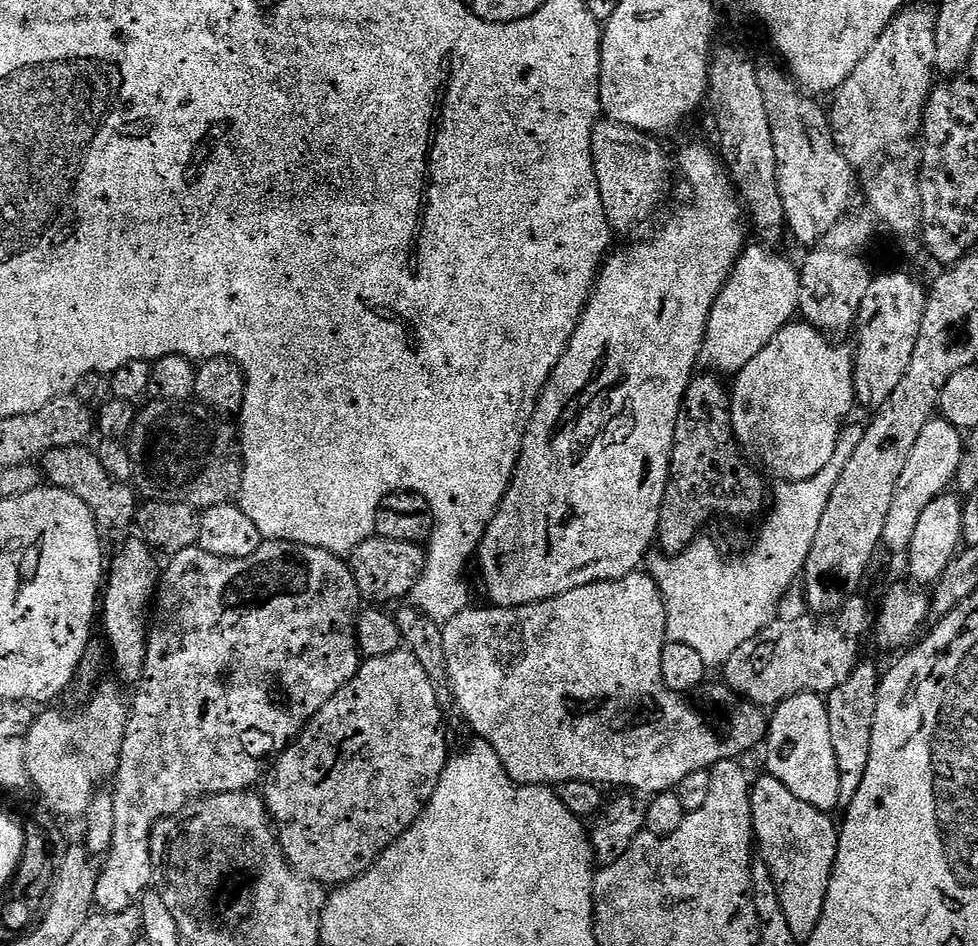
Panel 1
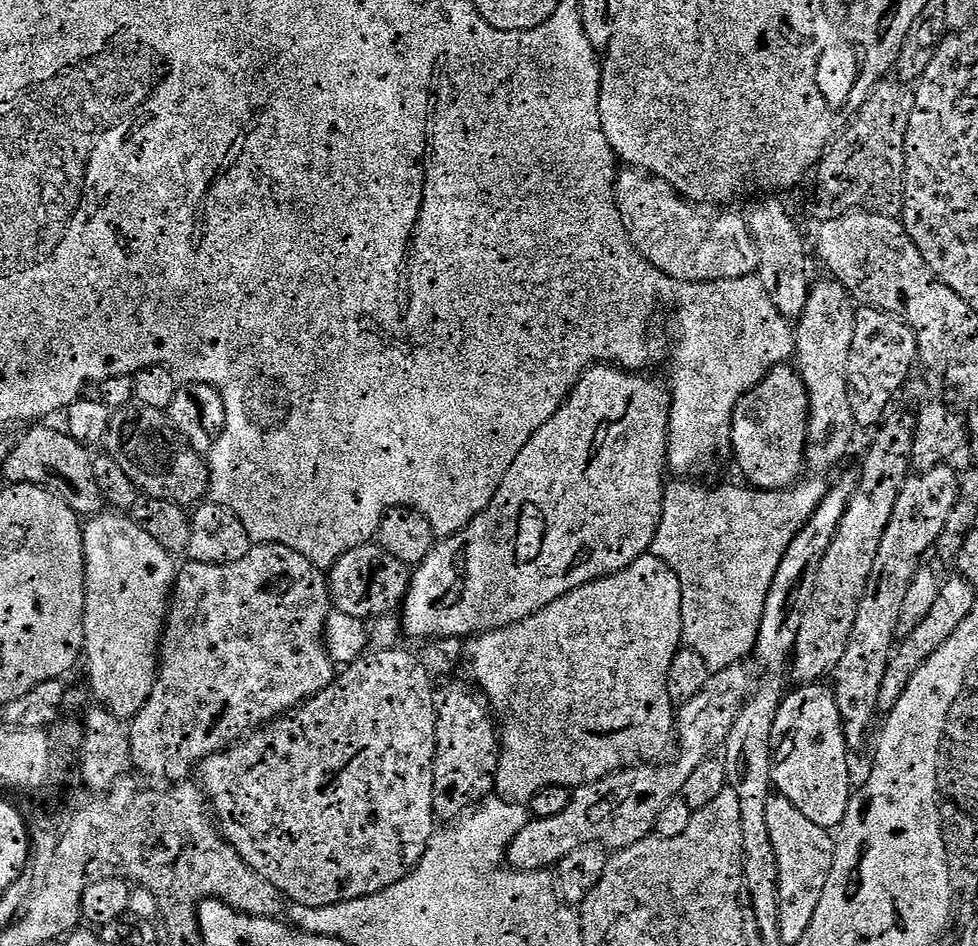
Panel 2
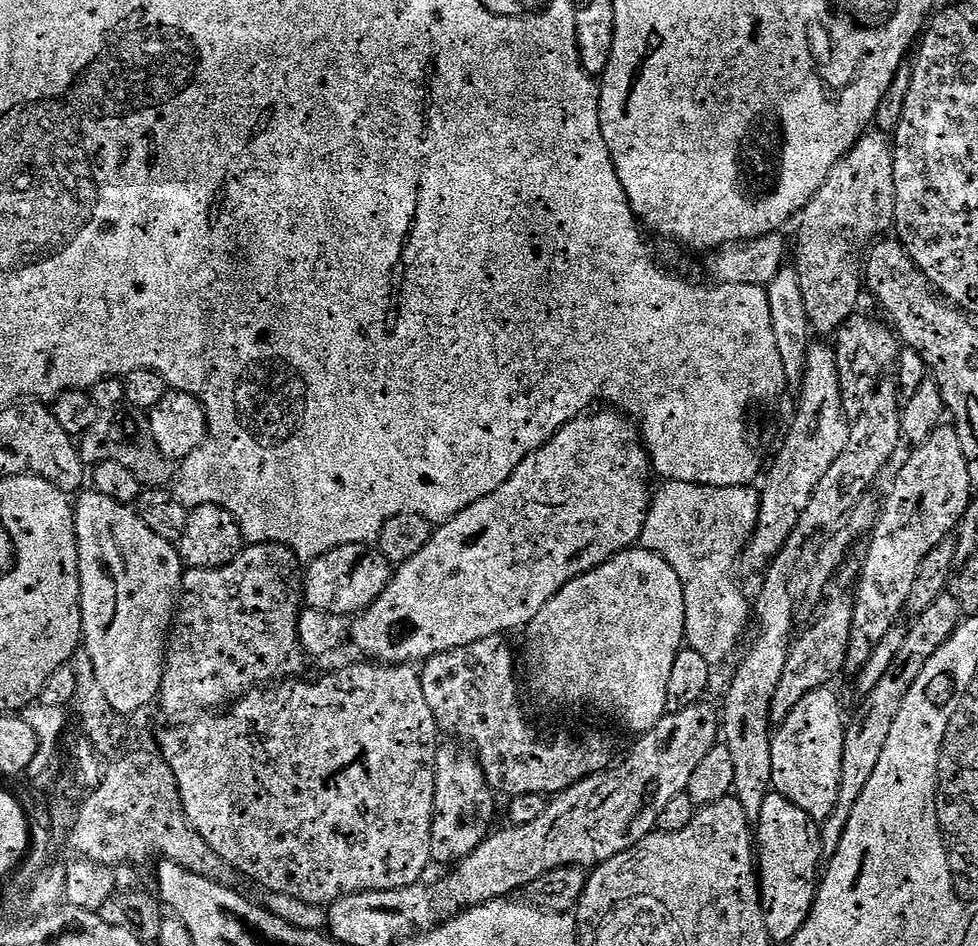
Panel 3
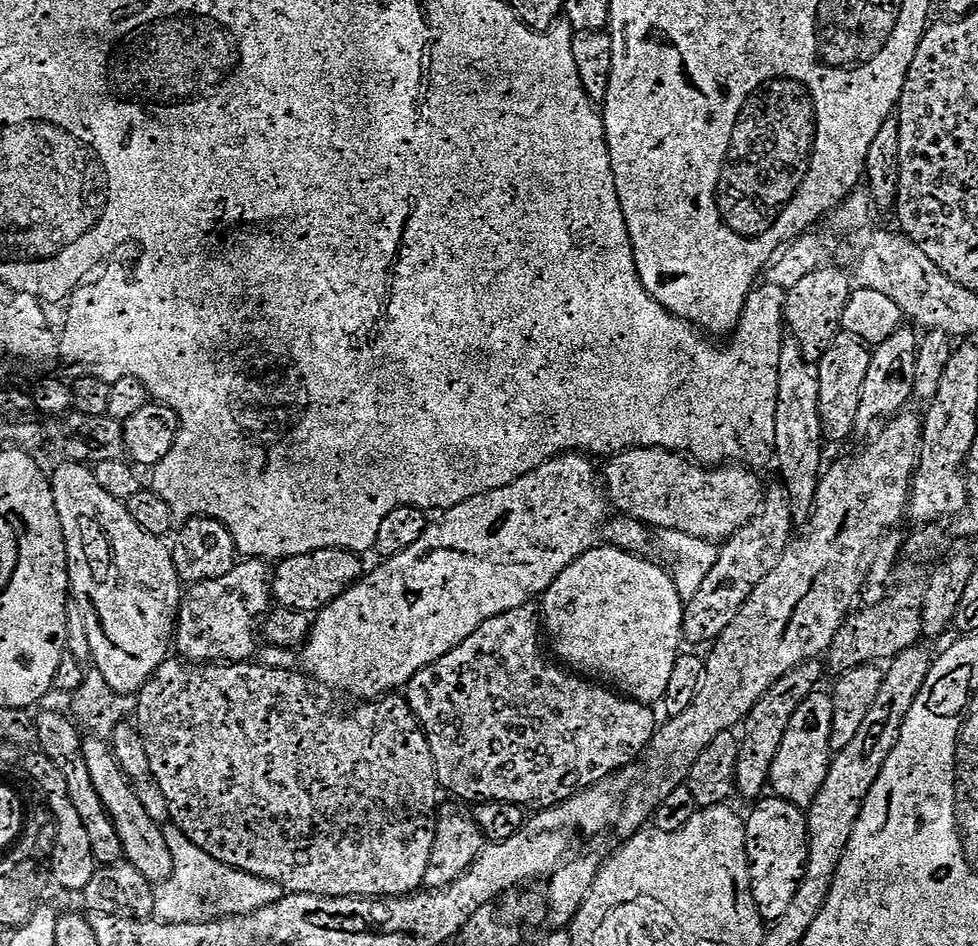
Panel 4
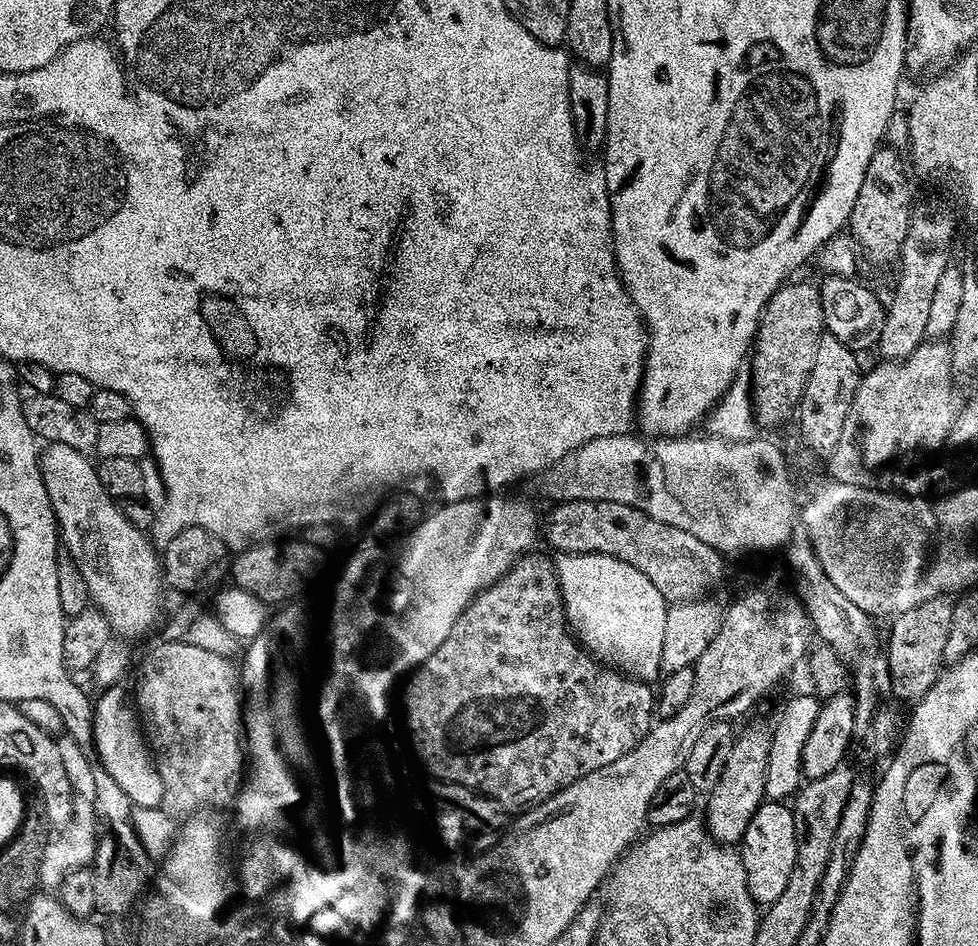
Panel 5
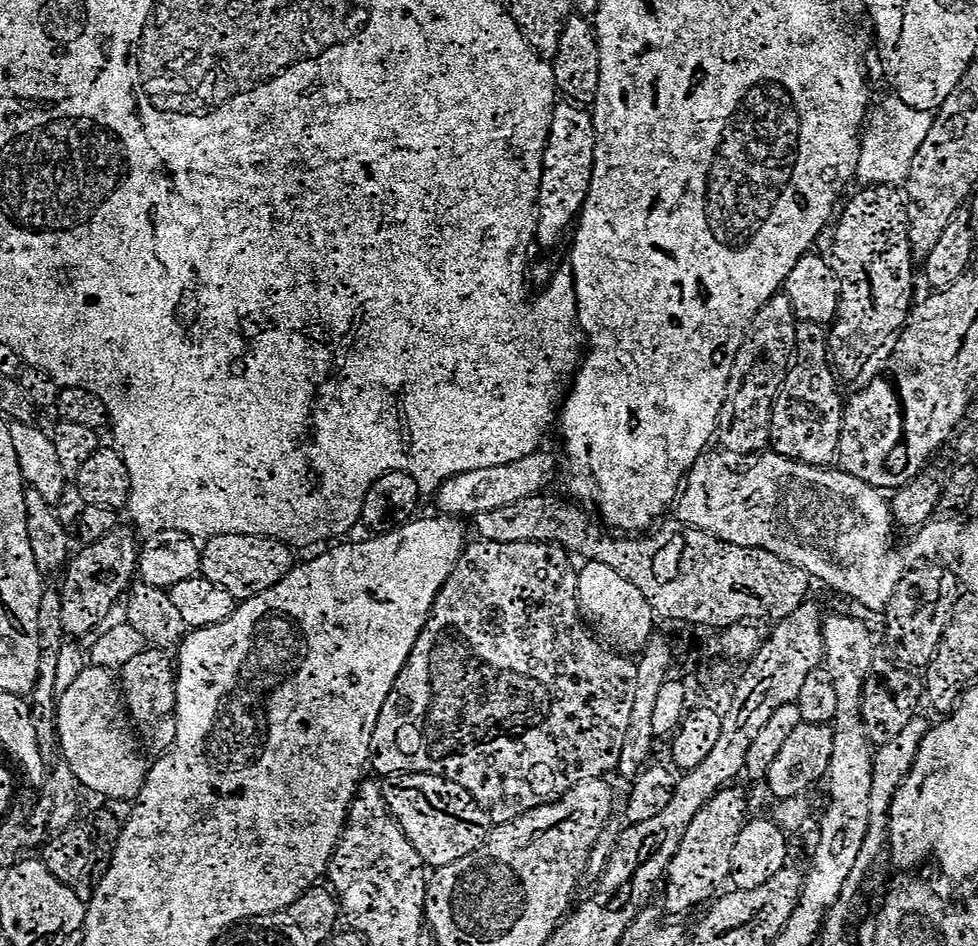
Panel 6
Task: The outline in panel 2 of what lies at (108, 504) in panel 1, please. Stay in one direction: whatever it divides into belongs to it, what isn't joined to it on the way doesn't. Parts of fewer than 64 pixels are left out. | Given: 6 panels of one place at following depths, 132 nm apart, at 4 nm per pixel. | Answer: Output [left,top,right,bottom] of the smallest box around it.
[2,426,106,518]

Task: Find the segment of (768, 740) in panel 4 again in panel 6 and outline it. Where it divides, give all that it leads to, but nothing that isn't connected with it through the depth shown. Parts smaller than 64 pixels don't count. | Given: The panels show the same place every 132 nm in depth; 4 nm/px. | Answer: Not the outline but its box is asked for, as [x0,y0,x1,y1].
[664,786,750,916]

